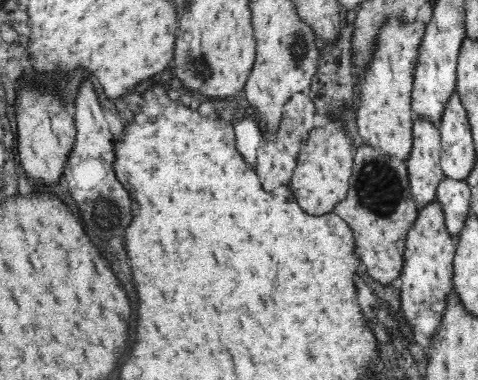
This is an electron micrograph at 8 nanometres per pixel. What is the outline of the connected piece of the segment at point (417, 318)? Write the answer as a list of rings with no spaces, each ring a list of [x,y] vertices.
[[[438,198],[419,209],[418,215],[412,222],[405,241],[405,252],[401,274],[397,284],[401,289],[401,313],[406,327],[410,330],[422,331],[430,335],[446,309],[445,299],[453,289],[453,259],[457,248],[456,238],[446,227],[444,208]]]

